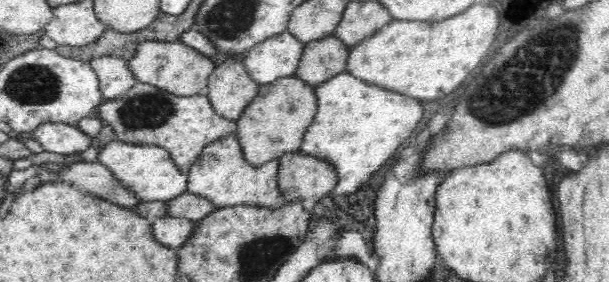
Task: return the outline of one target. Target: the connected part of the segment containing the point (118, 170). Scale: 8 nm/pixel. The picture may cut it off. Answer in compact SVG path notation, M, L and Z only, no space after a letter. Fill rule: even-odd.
M121 140L110 141L101 149L97 160L109 168L113 176L119 177L125 187L139 196L141 202L166 201L188 191L187 173L181 172L176 167L171 153L160 145L143 142L131 144Z

